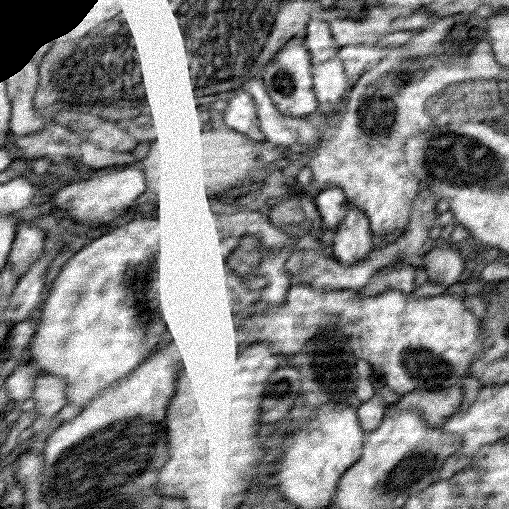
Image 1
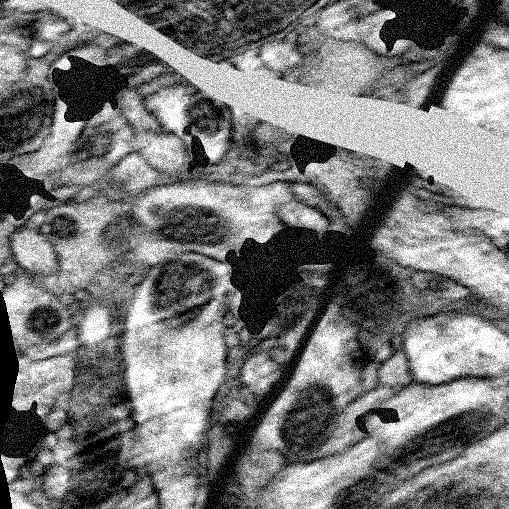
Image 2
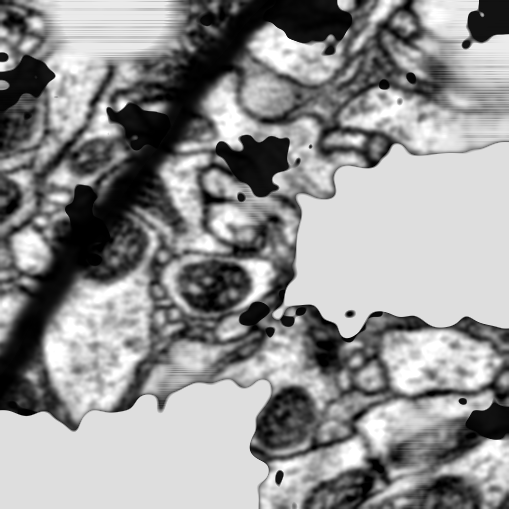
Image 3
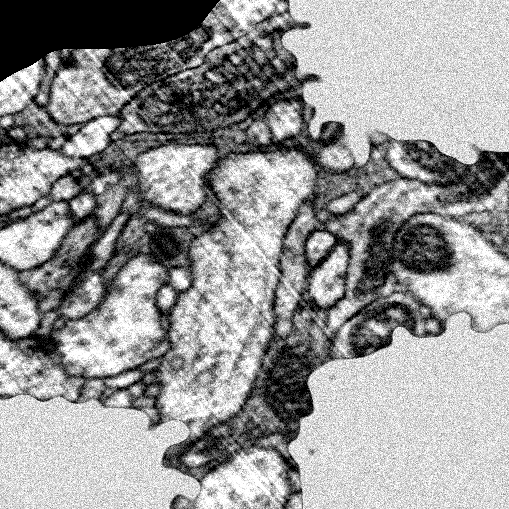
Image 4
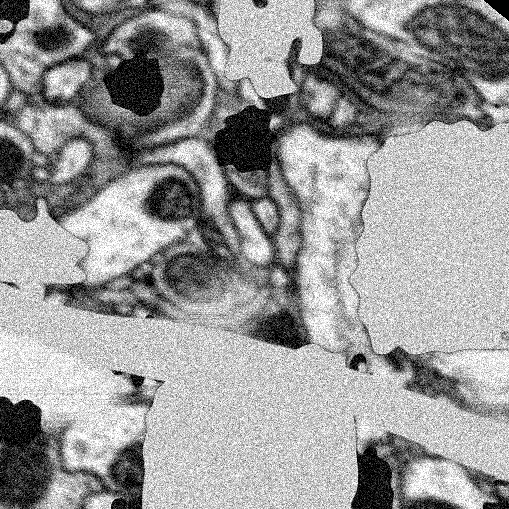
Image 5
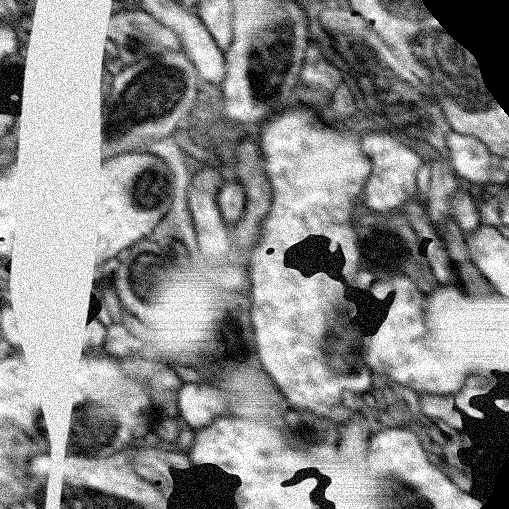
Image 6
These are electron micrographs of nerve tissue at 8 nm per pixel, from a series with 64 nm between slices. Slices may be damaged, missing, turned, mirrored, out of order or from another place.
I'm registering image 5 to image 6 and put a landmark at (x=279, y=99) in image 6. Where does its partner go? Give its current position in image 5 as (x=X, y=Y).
(x=288, y=107)

